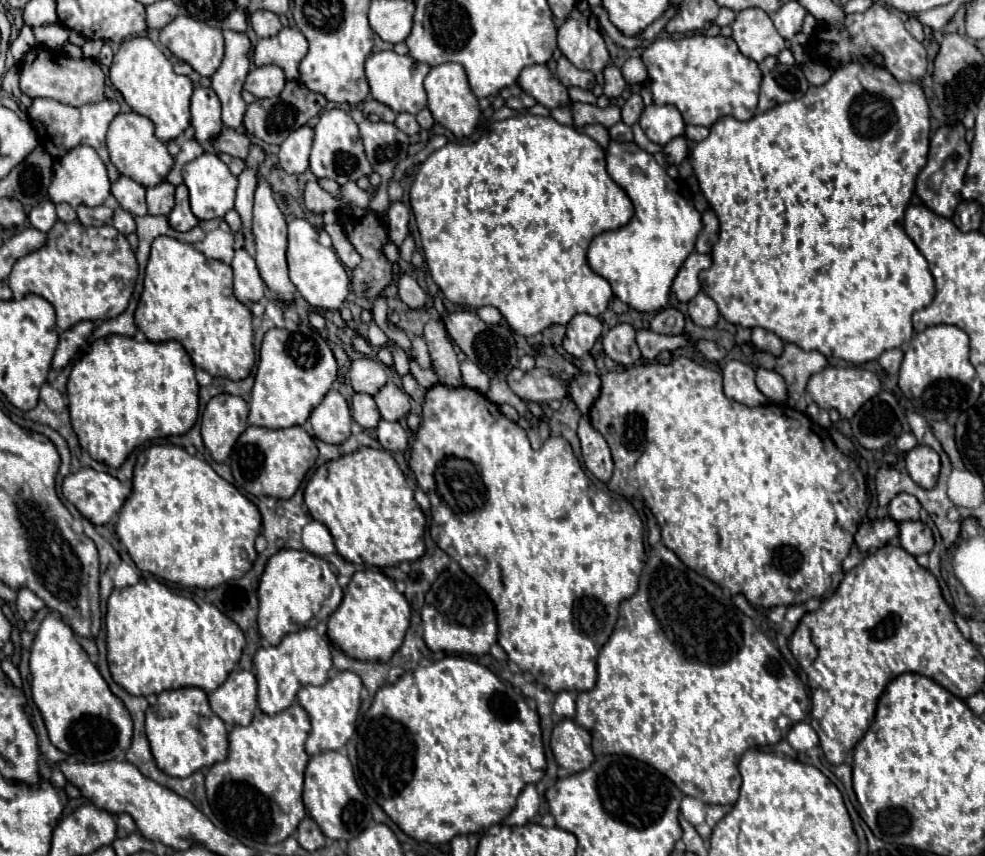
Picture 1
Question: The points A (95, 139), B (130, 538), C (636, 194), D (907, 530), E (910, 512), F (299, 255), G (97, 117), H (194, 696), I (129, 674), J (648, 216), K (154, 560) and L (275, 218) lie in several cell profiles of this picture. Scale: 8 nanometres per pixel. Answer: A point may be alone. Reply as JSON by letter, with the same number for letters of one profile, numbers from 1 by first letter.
{"A":1,"B":2,"C":3,"D":4,"E":5,"F":6,"G":1,"H":7,"I":8,"J":3,"K":2,"L":9}

